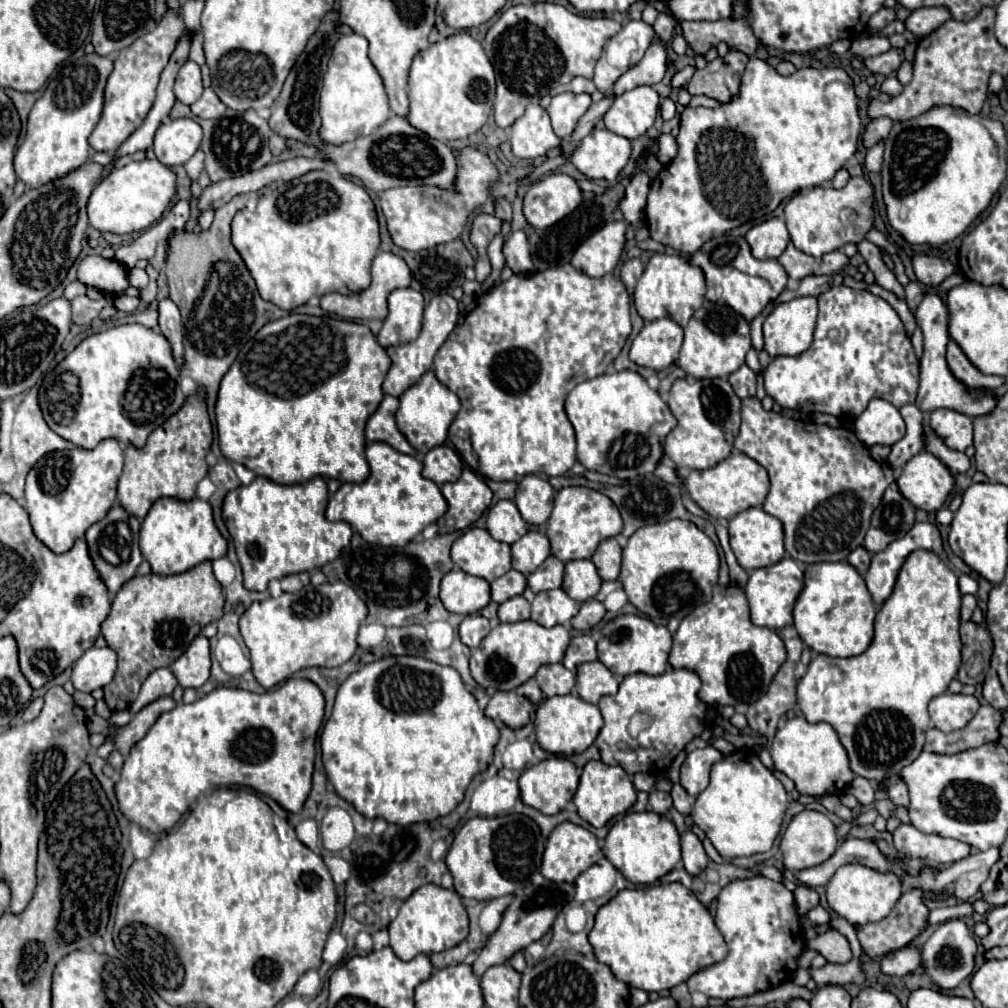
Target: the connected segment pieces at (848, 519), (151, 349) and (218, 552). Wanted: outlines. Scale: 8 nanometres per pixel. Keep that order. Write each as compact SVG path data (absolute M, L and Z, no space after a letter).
M756 396L742 400L742 426L734 448L766 468L770 478L770 492L762 508L782 522L786 552L804 564L846 560L852 550L862 546L864 534L870 526L870 516L880 504L884 490L894 482L892 468L876 462L870 454L870 448L862 444L852 430L816 426L812 422L792 420L776 412L766 412Z
M140 324L116 326L82 340L72 354L68 354L50 374L44 376L38 398L48 426L56 430L56 434L60 434L64 440L86 450L96 448L98 442L106 438L144 448L148 434L162 426L184 404L184 394L180 390L180 372L172 358L168 340L162 334Z
M160 498L152 504L140 528L140 550L158 576L172 576L192 570L204 560L218 560L226 556L226 540L220 536L212 508L200 498L180 502L174 498Z

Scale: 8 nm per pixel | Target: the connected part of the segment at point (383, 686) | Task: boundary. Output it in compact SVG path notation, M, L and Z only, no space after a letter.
M384 656L376 662L366 664L362 670L350 674L340 684L340 688L336 692L334 710L332 710L328 722L322 730L322 736L320 736L320 746L322 746L322 762L324 762L326 776L332 782L332 786L340 798L350 802L362 816L366 816L370 820L384 818L390 824L408 826L408 824L416 824L416 822L436 820L440 816L450 814L462 802L464 790L470 784L472 776L486 770L488 764L492 762L492 750L498 740L500 740L500 732L498 732L496 724L490 718L486 718L484 712L480 712L476 698L470 694L470 690L462 682L460 674L452 666L440 666L440 664L436 664L428 658L422 658L422 656Z

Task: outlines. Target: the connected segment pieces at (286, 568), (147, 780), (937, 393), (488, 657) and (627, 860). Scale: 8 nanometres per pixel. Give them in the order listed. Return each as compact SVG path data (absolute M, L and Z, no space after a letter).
M256 476L252 484L238 486L226 494L222 520L232 536L246 590L266 590L274 578L312 572L338 558L340 550L350 544L352 528L348 522L326 520L326 504L328 490L326 478L322 476L294 486L282 486Z
M290 678L284 684L280 684L276 690L270 690L270 692L264 692L264 694L254 694L254 692L246 692L246 690L240 690L240 688L216 688L210 694L206 694L204 698L200 698L200 700L196 700L192 704L178 704L176 708L160 714L160 718L152 724L148 734L140 742L136 742L132 746L128 758L124 760L120 780L114 786L120 812L130 822L138 824L140 828L144 828L144 830L148 830L152 834L162 834L162 832L170 830L182 818L182 814L188 810L188 806L202 792L206 792L210 788L216 788L216 786L234 786L234 784L248 786L248 788L252 788L252 790L256 790L260 794L266 794L266 796L274 798L288 812L298 812L304 806L304 800L306 800L306 796L308 796L308 792L312 788L312 770L314 770L314 756L316 756L314 744L316 744L316 734L318 734L318 728L322 724L322 718L324 718L324 696L322 696L322 692L318 690L318 686L314 682L302 680L302 678Z
M926 294L924 296L924 300L920 302L920 306L916 310L916 324L924 332L924 356L920 360L920 388L918 388L916 406L924 414L928 414L936 408L950 408L950 410L968 414L972 418L976 418L980 414L988 414L988 410L992 410L992 406L996 404L996 398L986 396L982 390L968 390L966 386L960 386L960 382L956 382L956 378L952 378L952 372L948 370L948 364L944 358L946 356L946 344L950 340L948 308L940 300L938 294Z
M532 620L498 624L476 648L472 648L472 658L470 658L472 678L482 688L516 690L520 684L532 678L542 664L560 662L564 650L568 648L568 642L570 642L570 632L560 624L552 628L544 628Z
M652 810L630 812L610 828L604 840L604 854L632 884L652 884L678 864L680 836L666 814L656 814Z

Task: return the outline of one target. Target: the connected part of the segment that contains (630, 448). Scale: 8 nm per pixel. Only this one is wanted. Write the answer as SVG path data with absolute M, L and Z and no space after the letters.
M628 370L602 374L578 384L566 398L566 414L576 430L580 464L624 480L654 472L662 458L662 440L676 426L660 394L640 374Z

